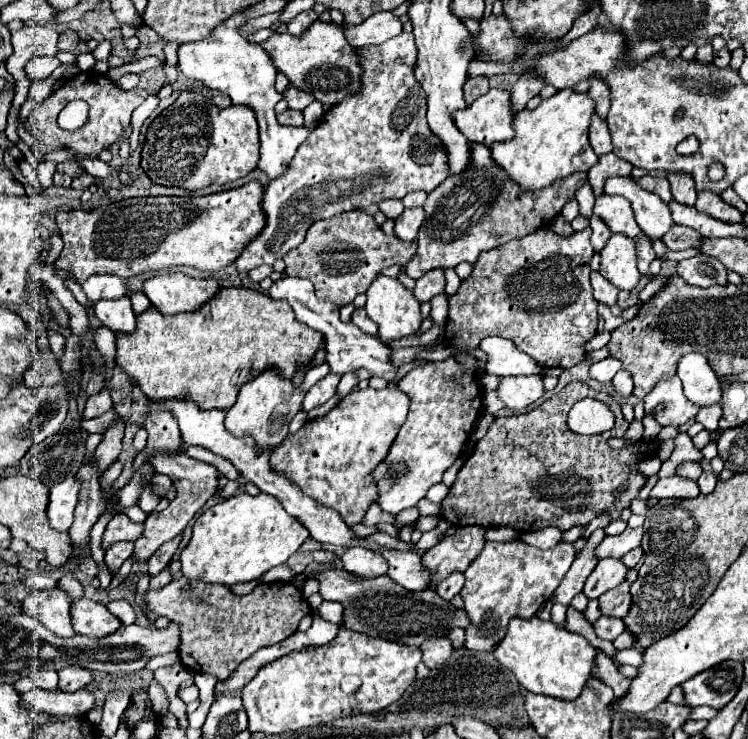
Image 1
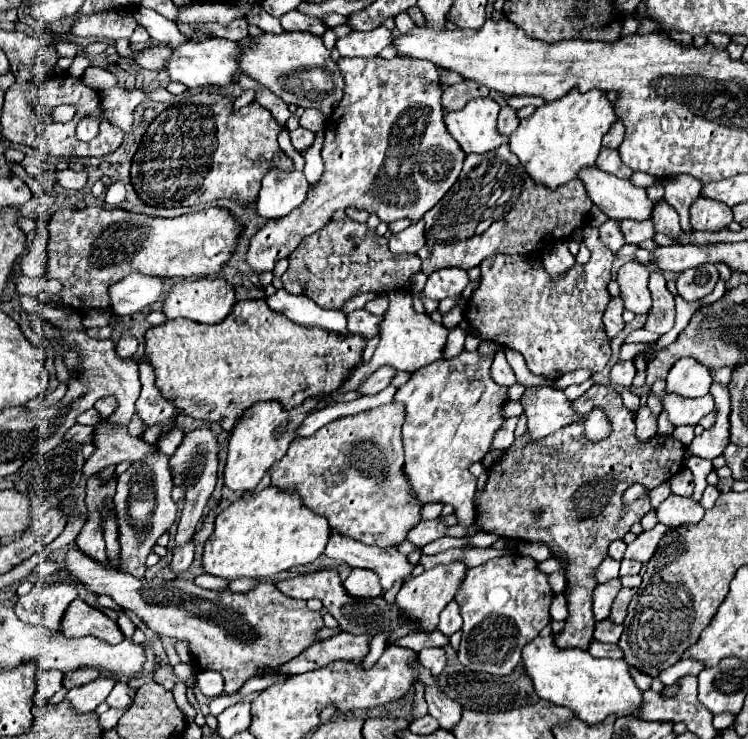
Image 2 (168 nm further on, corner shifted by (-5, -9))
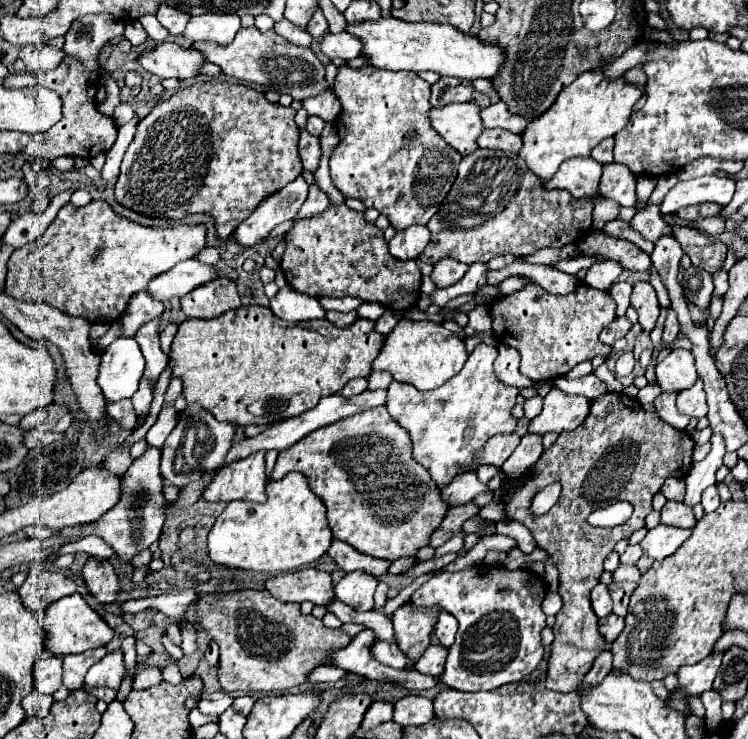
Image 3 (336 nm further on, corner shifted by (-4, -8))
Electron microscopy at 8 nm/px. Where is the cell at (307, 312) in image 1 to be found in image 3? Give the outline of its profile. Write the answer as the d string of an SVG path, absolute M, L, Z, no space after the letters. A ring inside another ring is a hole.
M289 285L279 289L279 293L271 299L271 311L279 319L285 319L291 323L325 317L325 309L319 305L319 301L315 297L301 295L297 291L293 291L293 287L289 287Z

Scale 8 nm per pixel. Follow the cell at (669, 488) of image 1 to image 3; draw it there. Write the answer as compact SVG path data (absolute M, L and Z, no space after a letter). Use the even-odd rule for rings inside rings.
M667 501L665 507L661 509L661 523L671 525L671 527L683 527L683 529L693 529L695 527L695 515L693 509L677 503L677 501Z

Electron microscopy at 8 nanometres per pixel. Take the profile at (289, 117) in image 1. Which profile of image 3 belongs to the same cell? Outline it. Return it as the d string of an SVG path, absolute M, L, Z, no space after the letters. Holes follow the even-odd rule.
M301 129L301 137L299 137L299 157L305 171L309 173L317 171L319 159L321 159L319 139L313 139L313 135L309 135L305 129Z

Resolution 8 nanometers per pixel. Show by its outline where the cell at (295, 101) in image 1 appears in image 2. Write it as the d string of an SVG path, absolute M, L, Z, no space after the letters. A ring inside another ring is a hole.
M306 108L304 114L300 116L300 126L306 130L312 130L312 132L324 130L324 116L314 108Z

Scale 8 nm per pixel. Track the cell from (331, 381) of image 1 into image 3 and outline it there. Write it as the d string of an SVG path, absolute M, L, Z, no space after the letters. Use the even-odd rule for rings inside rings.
M401 319L393 329L393 333L387 335L387 341L379 357L373 361L373 369L385 369L393 375L395 381L409 383L419 391L429 391L441 387L447 379L459 373L465 361L467 361L467 349L465 341L459 335L447 331L439 323Z

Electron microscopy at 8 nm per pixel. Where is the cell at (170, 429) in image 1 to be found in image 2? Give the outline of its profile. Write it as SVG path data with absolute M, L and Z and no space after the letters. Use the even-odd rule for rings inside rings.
M140 360L138 366L140 366L142 392L140 392L140 398L136 402L136 412L148 428L160 424L162 426L160 436L164 436L174 428L178 408L174 408L168 400L164 400L160 396L158 388L154 386L154 372L152 372L150 364L146 364L146 360Z

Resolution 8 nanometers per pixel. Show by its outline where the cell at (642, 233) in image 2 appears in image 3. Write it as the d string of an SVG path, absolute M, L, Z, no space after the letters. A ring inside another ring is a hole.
M654 204L645 207L643 211L637 211L637 215L631 221L631 227L653 243L665 235L673 235L673 229L661 219L659 205Z

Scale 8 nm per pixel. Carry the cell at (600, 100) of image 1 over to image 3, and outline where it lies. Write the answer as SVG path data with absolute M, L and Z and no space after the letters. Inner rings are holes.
M605 139L601 141L593 151L591 151L591 157L599 163L613 163L613 139Z

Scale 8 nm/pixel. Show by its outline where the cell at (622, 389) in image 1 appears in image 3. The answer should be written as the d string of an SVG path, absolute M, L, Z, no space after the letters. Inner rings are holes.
M720 269L712 274L712 279L715 287L712 297L724 296L729 287L728 272Z

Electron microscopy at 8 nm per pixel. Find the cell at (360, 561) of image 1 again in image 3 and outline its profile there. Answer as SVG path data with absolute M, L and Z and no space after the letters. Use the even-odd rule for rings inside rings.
M353 571L347 573L335 585L335 595L339 601L353 607L355 611L371 611L375 587L377 587L377 579L373 575L363 571Z

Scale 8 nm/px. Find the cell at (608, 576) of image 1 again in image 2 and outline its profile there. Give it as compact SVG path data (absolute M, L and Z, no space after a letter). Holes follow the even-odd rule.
M614 578L614 580L608 580L604 584L598 584L594 588L594 604L592 604L592 610L594 610L594 618L596 622L608 618L610 614L610 606L616 598L616 594L620 592L622 584L620 584L620 578Z

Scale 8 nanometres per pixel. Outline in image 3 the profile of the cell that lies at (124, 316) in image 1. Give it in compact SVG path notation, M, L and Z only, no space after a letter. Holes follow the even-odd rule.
M121 337L103 349L97 385L101 387L105 403L131 399L131 395L137 391L143 371L145 359L135 339Z

